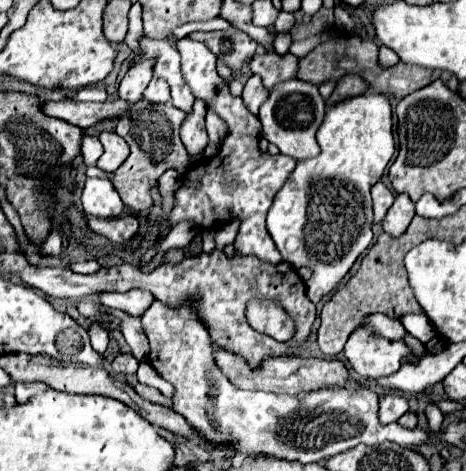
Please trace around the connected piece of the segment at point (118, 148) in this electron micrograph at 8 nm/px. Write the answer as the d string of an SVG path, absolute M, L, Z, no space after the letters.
M102 132L100 142L104 146L104 154L98 158L96 166L104 172L114 172L128 158L128 144L116 132Z

